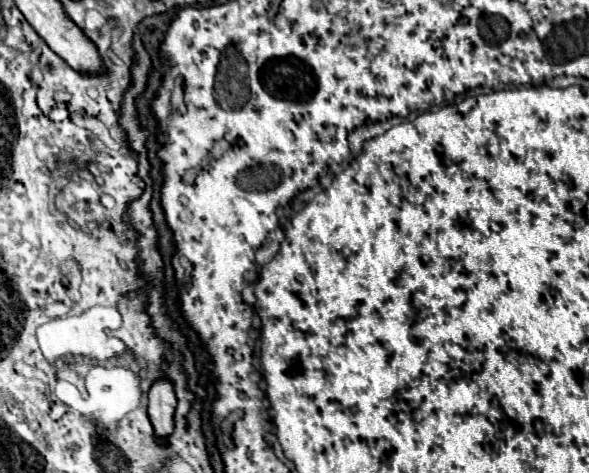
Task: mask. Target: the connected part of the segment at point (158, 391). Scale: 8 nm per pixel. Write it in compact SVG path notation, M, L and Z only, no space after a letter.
M156 382L150 388L148 394L148 416L152 420L154 432L158 436L168 436L174 430L174 408L176 408L176 396L172 392L170 382Z

